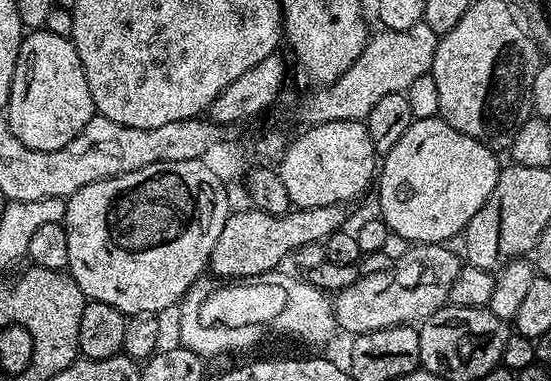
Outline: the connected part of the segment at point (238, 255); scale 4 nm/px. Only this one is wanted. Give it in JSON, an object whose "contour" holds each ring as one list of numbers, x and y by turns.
{"contour":[[321,205,320,207,300,207,285,212,283,215,274,215,254,209,246,209,228,214,225,221,225,229,221,229,221,237,217,237,217,245,213,245,211,262,209,264,210,274,220,275,223,281,238,281,241,279,252,279,254,275,263,275,267,271,274,271,280,266,283,258,290,256,301,245,310,243,323,243,333,233,337,233,344,226,343,211,340,205]]}

